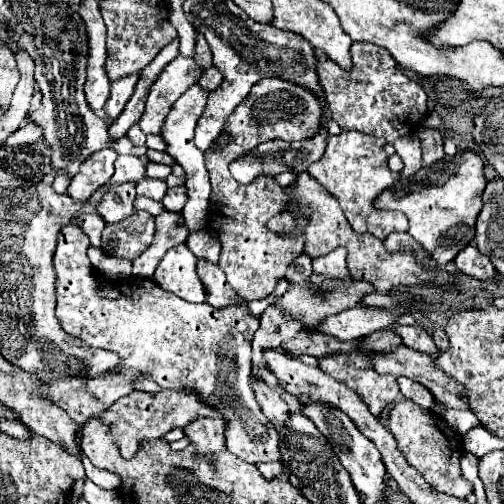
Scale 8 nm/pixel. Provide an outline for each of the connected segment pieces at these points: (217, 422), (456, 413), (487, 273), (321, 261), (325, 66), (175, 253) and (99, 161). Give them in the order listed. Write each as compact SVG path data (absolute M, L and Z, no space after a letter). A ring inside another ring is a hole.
M224 417L196 419L184 427L184 433L198 453L218 453L224 449Z
M444 409L444 411L442 411L442 417L444 417L446 423L448 423L452 429L456 429L461 436L463 436L466 431L481 426L478 418L470 410Z
M466 245L454 259L454 265L464 271L466 275L472 275L472 277L478 277L478 279L490 279L494 277L496 269L492 267L490 259L484 257L476 245Z
M334 249L328 255L312 259L312 267L314 267L316 275L340 279L346 285L350 285L354 281L348 273L348 267L346 267L346 249Z
M356 41L352 43L350 53L354 63L350 71L340 69L334 61L318 59L320 87L324 89L330 117L344 131L354 129L366 135L384 137L386 143L394 143L398 137L414 133L428 111L424 89L398 69L388 49Z
M186 245L170 247L166 251L154 271L154 281L162 289L176 293L190 303L206 301L204 287L196 277L196 257Z
M102 149L92 153L92 157L84 159L76 177L68 187L68 195L76 201L86 201L100 185L104 185L114 175L116 153L112 149Z

